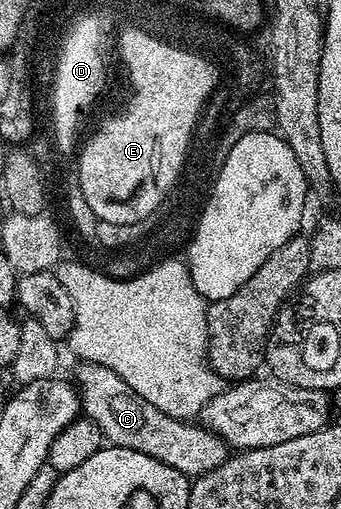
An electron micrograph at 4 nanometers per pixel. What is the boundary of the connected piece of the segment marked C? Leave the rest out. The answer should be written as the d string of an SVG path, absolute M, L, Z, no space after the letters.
M95 361L76 364L73 384L79 391L79 404L82 416L88 417L103 432L104 442L117 449L141 451L141 455L149 455L177 471L181 471L188 479L194 479L221 467L229 456L229 447L224 441L208 432L200 424L187 419L170 417L165 411L153 407L117 371Z

